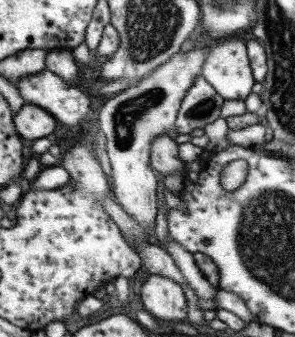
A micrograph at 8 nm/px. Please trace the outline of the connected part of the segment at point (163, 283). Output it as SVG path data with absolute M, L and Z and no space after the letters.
M149 274L140 289L143 309L163 321L184 321L187 301L182 287L172 279Z

